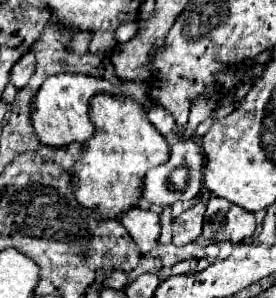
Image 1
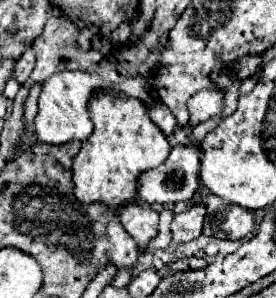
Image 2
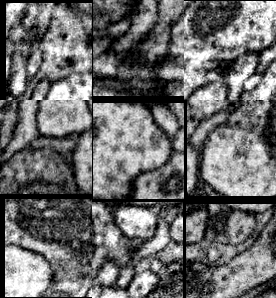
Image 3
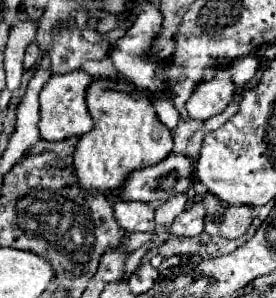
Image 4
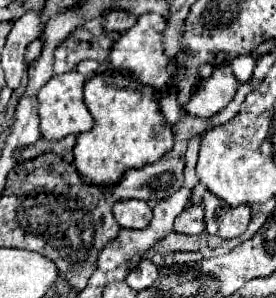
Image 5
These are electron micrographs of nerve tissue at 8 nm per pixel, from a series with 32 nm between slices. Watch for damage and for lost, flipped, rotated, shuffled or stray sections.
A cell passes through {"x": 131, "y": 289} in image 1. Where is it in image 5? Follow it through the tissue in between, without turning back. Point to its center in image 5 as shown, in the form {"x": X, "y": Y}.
{"x": 143, "y": 277}

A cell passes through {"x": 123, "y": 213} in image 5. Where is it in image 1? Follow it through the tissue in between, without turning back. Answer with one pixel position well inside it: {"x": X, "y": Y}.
{"x": 144, "y": 227}

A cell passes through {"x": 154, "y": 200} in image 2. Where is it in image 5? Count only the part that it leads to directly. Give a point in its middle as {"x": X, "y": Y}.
{"x": 155, "y": 182}

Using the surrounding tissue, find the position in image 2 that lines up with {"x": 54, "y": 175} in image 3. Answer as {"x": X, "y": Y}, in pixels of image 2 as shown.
{"x": 54, "y": 181}

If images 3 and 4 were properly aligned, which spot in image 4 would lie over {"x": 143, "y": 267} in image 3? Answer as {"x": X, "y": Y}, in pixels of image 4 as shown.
{"x": 144, "y": 264}

